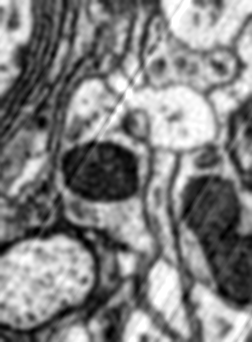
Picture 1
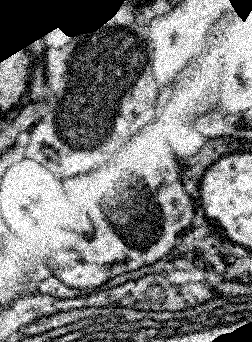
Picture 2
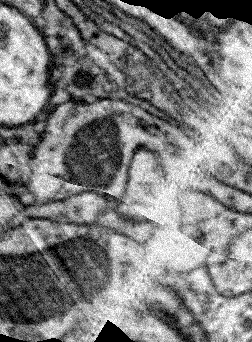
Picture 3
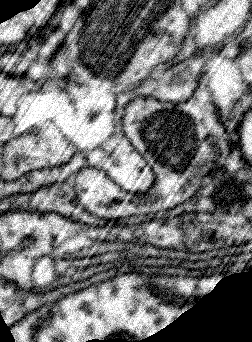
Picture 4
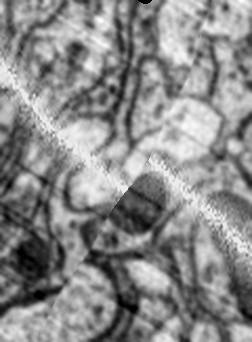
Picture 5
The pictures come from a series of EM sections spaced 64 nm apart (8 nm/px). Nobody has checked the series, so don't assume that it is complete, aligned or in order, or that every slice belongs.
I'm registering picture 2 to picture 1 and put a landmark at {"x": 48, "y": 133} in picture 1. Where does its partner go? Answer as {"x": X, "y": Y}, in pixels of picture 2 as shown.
{"x": 135, "y": 283}

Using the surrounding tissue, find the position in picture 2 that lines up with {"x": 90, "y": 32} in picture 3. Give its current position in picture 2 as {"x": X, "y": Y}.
{"x": 222, "y": 287}

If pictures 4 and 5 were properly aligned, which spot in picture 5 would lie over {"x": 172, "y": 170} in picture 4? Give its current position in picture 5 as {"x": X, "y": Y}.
{"x": 79, "y": 223}

